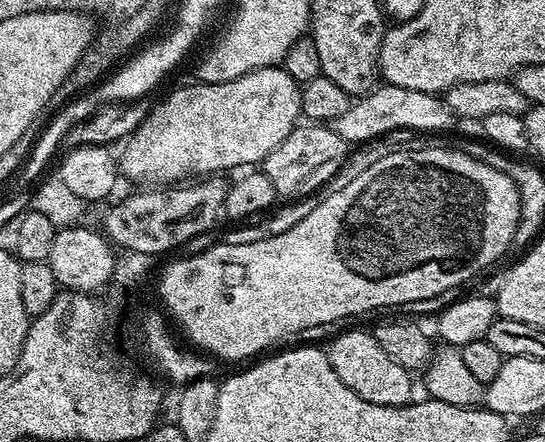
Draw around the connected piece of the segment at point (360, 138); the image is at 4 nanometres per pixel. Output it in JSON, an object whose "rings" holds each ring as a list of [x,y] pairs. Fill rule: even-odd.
{"rings":[[[380,85],[352,102],[350,109],[346,109],[342,117],[335,119],[334,129],[338,137],[345,139],[349,145],[361,145],[392,130],[410,130],[417,133],[448,131],[452,126],[457,126],[457,123],[456,116],[439,94],[431,95],[418,89]]]}

